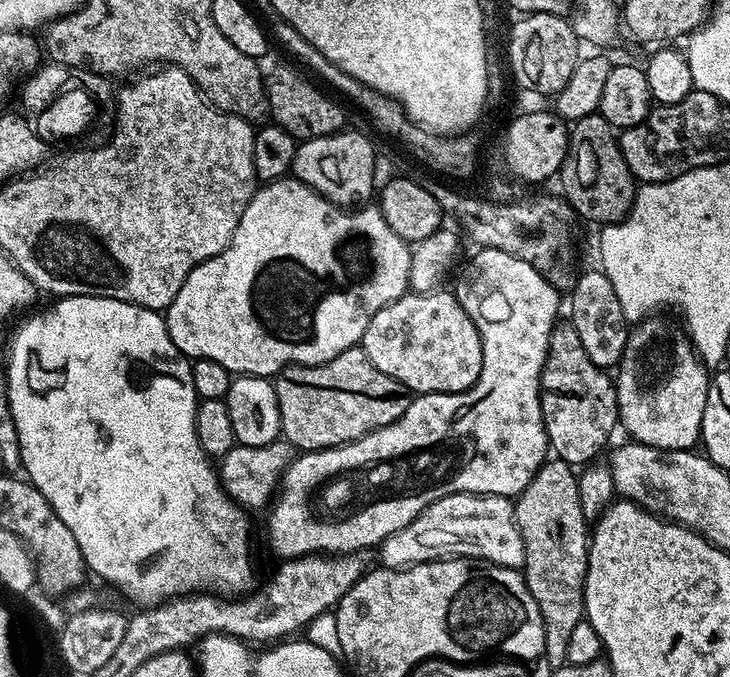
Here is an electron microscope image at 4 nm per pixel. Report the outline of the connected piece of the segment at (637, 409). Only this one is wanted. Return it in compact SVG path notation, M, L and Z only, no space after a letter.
M656 318L639 321L629 331L624 357L614 372L619 427L625 428L638 444L662 448L665 452L692 450L700 440L710 372L679 327L652 319Z

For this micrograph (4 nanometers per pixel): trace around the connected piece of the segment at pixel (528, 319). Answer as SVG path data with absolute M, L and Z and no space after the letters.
M480 248L477 256L472 260L472 268L468 268L460 276L460 281L454 287L456 301L470 314L478 334L484 341L484 361L482 362L482 374L478 382L469 388L467 392L426 392L417 395L412 405L390 426L379 428L361 440L353 440L350 444L341 444L339 448L323 448L320 452L305 452L293 459L284 479L281 480L278 495L271 505L272 513L268 516L268 544L272 552L284 560L294 560L297 556L309 554L360 554L363 548L375 549L384 543L390 534L402 530L426 506L438 502L438 498L446 498L450 494L459 492L473 492L476 496L506 496L515 498L523 492L524 487L532 481L537 470L546 463L549 455L548 435L544 429L544 419L540 409L540 375L544 369L544 359L548 356L548 343L554 325L557 323L556 311L560 308L560 296L557 285L543 271L534 267L530 262L522 258L512 257L502 250Z

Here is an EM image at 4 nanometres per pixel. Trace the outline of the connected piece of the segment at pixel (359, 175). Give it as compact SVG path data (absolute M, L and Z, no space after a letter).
M341 130L333 136L303 141L296 149L290 172L307 188L314 189L319 196L325 196L332 205L352 210L357 206L367 205L371 196L373 199L372 183L378 180L378 149L362 133L348 131Z

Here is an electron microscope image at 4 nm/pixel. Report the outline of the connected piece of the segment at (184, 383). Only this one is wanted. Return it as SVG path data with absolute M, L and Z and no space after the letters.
M66 296L55 301L49 312L32 316L12 336L12 357L8 360L8 408L14 418L20 443L20 462L27 479L50 502L54 514L66 522L70 534L78 541L89 573L101 576L108 584L120 588L128 600L141 609L189 594L219 594L236 598L253 591L256 576L248 561L248 516L241 505L224 491L213 461L202 450L196 433L196 406L192 365L182 356L168 333L165 317L155 308L143 308L105 296Z

